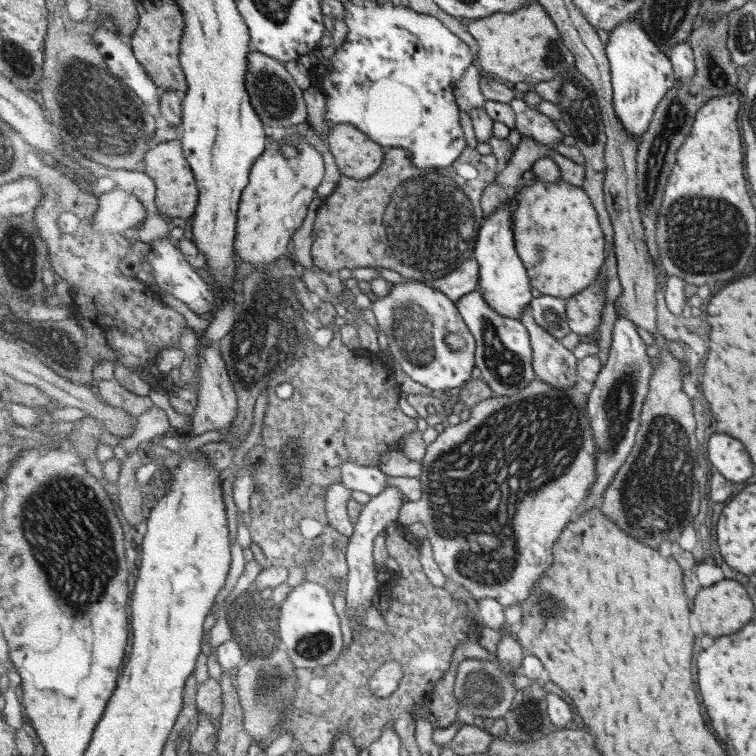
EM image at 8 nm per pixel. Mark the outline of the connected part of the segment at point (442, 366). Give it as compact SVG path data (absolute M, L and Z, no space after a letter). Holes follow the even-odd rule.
M404 280L402 283L394 283L388 295L379 297L373 302L371 310L376 317L377 327L388 338L393 358L413 381L431 390L444 390L444 394L446 394L458 392L471 380L476 367L476 337L468 327L456 302L453 302L442 290L421 281ZM451 334L455 334L463 340L461 348L457 348L457 350L449 348L445 338Z

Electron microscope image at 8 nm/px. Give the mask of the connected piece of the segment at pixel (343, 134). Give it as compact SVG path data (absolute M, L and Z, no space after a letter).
M335 125L327 136L338 167L345 176L363 180L372 177L384 164L387 150L355 125Z

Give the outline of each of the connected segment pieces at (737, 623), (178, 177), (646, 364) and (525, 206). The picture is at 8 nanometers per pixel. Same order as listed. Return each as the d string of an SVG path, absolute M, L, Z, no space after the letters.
M722 580L709 588L701 586L694 599L695 614L703 626L699 631L711 636L733 634L751 618L751 604L743 586L735 580Z
M181 137L154 144L145 152L145 172L156 182L156 203L160 212L172 218L187 219L196 214L200 202L200 189L196 183L196 174L184 154Z
M617 314L608 360L589 394L588 413L589 422L592 423L593 438L597 445L598 479L579 511L581 515L596 508L595 500L601 495L604 497L605 492L612 485L612 480L617 473L620 473L635 449L636 437L641 428L642 410L655 373L647 350L649 350L649 345L641 338L637 323L625 315Z
M529 176L527 183L523 183L519 189L512 190L511 195L518 200L513 215L517 250L524 265L528 267L532 286L543 295L568 299L595 284L605 264L606 234L600 226L599 214L588 191L562 179L547 182Z

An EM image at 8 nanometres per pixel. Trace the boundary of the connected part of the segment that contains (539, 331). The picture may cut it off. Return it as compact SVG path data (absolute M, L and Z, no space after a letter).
M532 308L525 310L520 321L527 327L534 350L533 364L536 375L543 382L565 389L578 380L578 362L573 350L567 350L533 316Z

